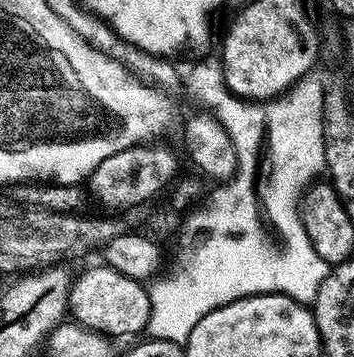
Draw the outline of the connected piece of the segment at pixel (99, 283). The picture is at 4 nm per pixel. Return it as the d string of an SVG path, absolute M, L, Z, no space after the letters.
M104 264L83 271L81 276L79 274L69 294L72 321L100 334L107 334L114 340L146 333L152 311L148 289L142 283L131 280L131 276L123 276L123 272L115 272Z

